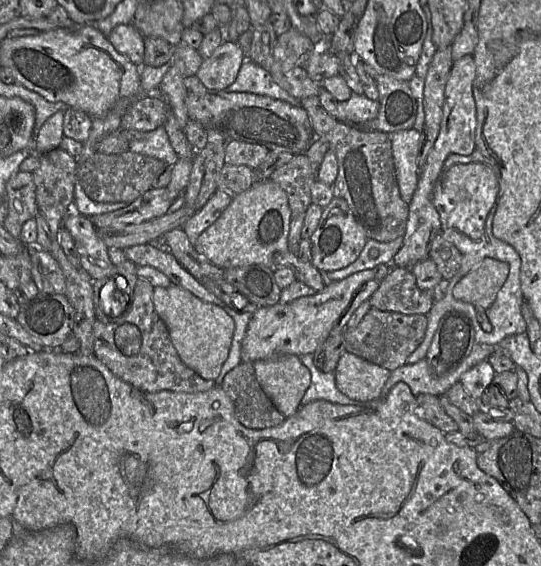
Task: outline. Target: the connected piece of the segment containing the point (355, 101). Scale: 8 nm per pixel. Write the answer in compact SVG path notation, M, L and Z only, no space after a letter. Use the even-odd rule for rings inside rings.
M352 94L347 101L337 103L337 116L335 118L351 125L367 124L378 115L380 104L367 98L364 94Z

